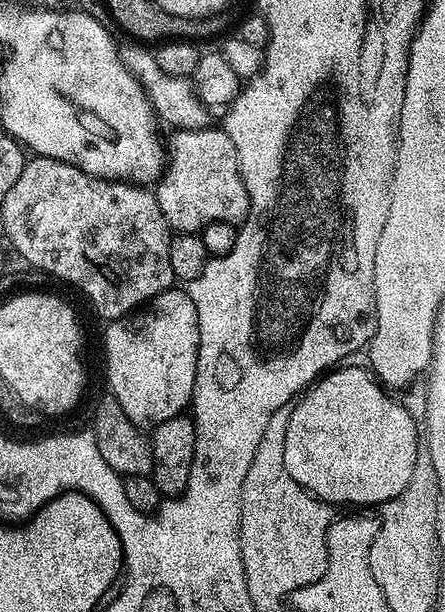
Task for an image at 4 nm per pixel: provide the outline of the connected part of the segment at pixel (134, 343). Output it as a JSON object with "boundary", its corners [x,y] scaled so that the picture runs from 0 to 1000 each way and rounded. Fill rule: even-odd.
{"boundary":[[[391,469],[366,475],[288,518],[243,526],[236,538],[236,616],[245,621],[243,641],[276,665],[285,685],[312,698],[348,698],[375,685],[409,680],[427,667],[443,611],[447,580],[447,515],[413,471]]]}

